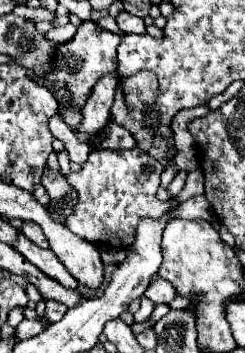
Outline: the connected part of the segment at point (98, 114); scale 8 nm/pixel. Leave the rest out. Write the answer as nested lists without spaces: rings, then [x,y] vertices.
[[[103,76],[97,82],[87,104],[81,110],[83,120],[81,120],[81,126],[77,126],[75,130],[77,140],[87,142],[89,136],[95,136],[109,122],[109,110],[113,106],[115,86],[117,86],[117,76]]]

